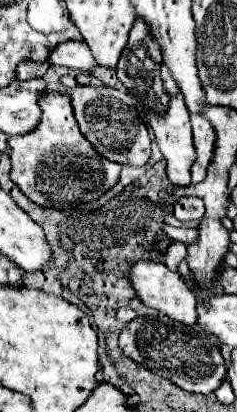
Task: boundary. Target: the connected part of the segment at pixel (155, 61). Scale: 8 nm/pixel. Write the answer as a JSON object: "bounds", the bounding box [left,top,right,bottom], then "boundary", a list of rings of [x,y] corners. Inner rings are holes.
{"bounds":[117,20,195,186],"boundary":[[[135,20],[131,32],[129,32],[129,42],[119,58],[117,64],[117,78],[125,84],[125,88],[139,100],[139,104],[145,108],[147,114],[147,124],[155,134],[157,146],[167,162],[167,178],[175,186],[189,186],[189,170],[195,162],[195,148],[191,140],[191,124],[189,124],[189,110],[183,102],[183,94],[177,88],[177,82],[171,78],[171,72],[167,70],[165,64],[161,64],[161,54],[159,54],[159,44],[155,38],[151,38],[145,22]]]}

